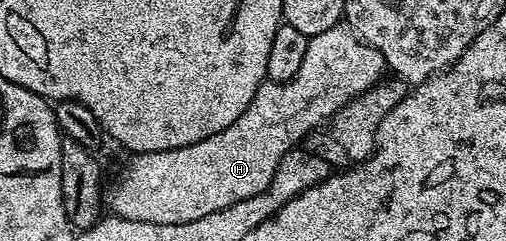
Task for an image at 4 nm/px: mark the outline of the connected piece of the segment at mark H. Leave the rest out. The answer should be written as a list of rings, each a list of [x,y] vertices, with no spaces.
[[[341,20],[326,32],[310,38],[308,52],[304,52],[304,64],[300,64],[300,72],[296,72],[292,80],[262,82],[240,120],[232,120],[224,132],[216,132],[216,136],[208,136],[184,148],[134,154],[114,186],[113,213],[120,218],[148,224],[188,224],[200,220],[200,216],[209,216],[211,212],[220,212],[240,200],[248,200],[248,196],[256,196],[256,192],[264,192],[276,176],[280,160],[297,147],[294,146],[297,142],[299,145],[309,134],[325,127],[338,110],[381,83],[382,73],[387,73],[387,70],[382,53],[364,42],[349,24]]]

